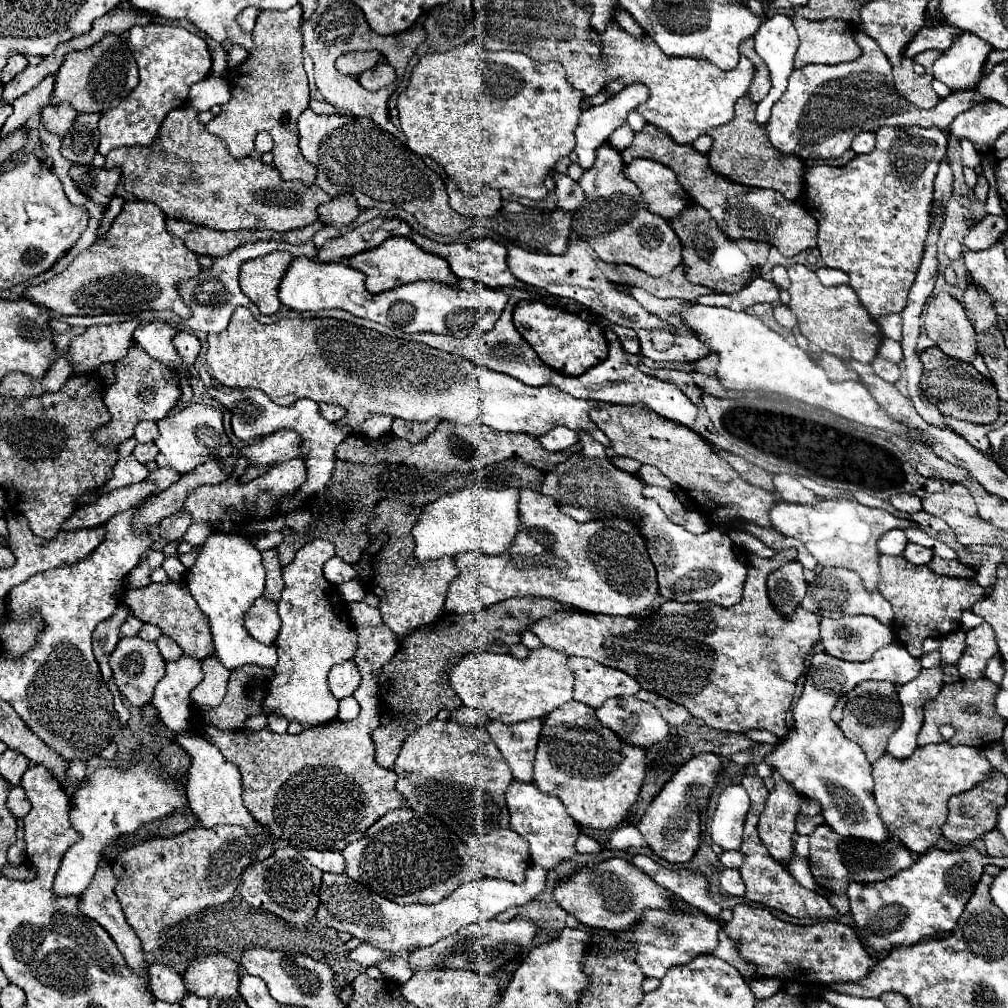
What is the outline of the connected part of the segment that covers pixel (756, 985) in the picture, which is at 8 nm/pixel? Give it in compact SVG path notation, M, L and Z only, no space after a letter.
M749 975L747 985L751 987L755 1001L763 1001L763 999L769 999L771 995L775 995L783 987L783 981L775 981L775 977L771 977L771 981L759 981L757 977Z

